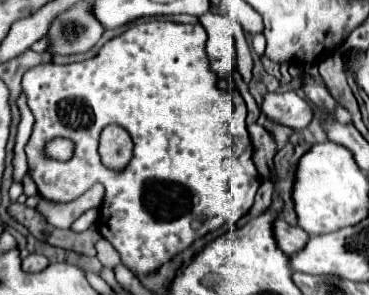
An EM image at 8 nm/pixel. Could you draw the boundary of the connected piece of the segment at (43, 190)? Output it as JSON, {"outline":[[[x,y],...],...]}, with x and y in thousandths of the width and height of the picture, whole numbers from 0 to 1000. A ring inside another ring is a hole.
{"outline":[[[415,68],[415,75],[388,75],[388,81],[366,81],[355,88],[344,108],[333,108],[328,122],[312,122],[306,136],[285,142],[268,169],[263,190],[241,197],[241,203],[220,203],[220,210],[198,210],[198,217],[182,217],[182,224],[165,224],[165,217],[106,217],[95,231],[84,231],[79,244],[68,244],[62,258],[62,312],[73,319],[73,353],[95,393],[95,420],[89,420],[89,454],[68,495],[68,515],[73,515],[73,556],[79,556],[79,597],[89,603],[89,617],[100,624],[106,637],[106,658],[111,671],[122,678],[149,678],[149,685],[182,685],[182,678],[198,678],[203,664],[225,658],[230,644],[241,644],[257,617],[274,617],[285,631],[285,678],[279,678],[279,712],[274,712],[274,732],[263,746],[263,766],[268,766],[268,786],[279,807],[290,807],[306,841],[322,854],[328,868],[328,888],[371,936],[398,936],[398,929],[415,929],[425,922],[442,895],[453,895],[469,868],[491,861],[496,847],[507,847],[534,807],[556,800],[561,786],[572,780],[588,780],[599,773],[610,753],[615,759],[637,759],[659,725],[675,719],[680,692],[686,692],[686,671],[691,671],[691,651],[707,624],[707,597],[702,583],[691,576],[691,556],[680,542],[686,529],[686,495],[680,495],[680,468],[669,454],[669,434],[653,427],[648,414],[659,414],[653,400],[642,400],[642,420],[631,407],[631,346],[626,346],[626,319],[615,305],[599,305],[588,298],[588,251],[572,237],[566,224],[566,197],[561,197],[561,176],[556,176],[556,142],[561,142],[561,108],[550,102],[545,81],[480,81],[480,75],[453,75],[453,68]],[[295,420],[317,420],[317,427],[333,427],[360,481],[366,481],[366,529],[360,542],[350,549],[350,563],[328,583],[306,583],[295,569],[285,569],[274,556],[274,536],[263,522],[263,488],[268,488],[268,454],[285,427]],[[144,468],[187,468],[198,488],[203,488],[203,508],[198,508],[198,536],[182,542],[182,549],[165,549],[165,542],[144,542],[122,522],[122,495],[127,481],[138,481]]]}

